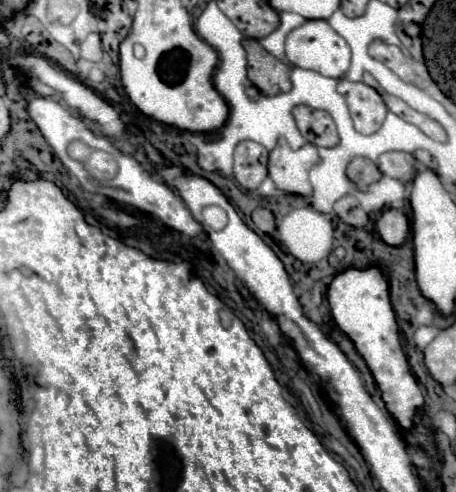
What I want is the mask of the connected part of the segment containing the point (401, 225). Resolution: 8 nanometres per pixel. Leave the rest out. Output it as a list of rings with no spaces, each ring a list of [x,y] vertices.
[[[386,209],[376,221],[376,233],[388,245],[402,245],[408,235],[408,217],[402,209]]]

